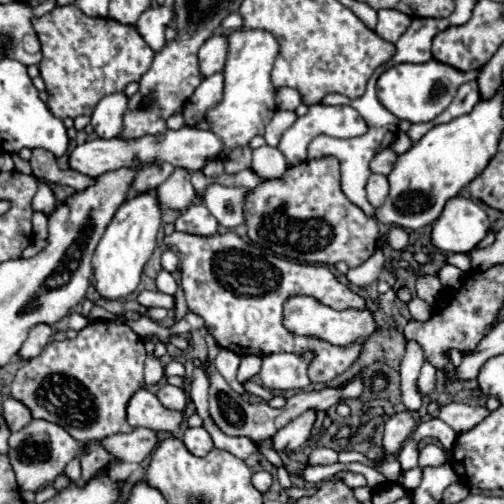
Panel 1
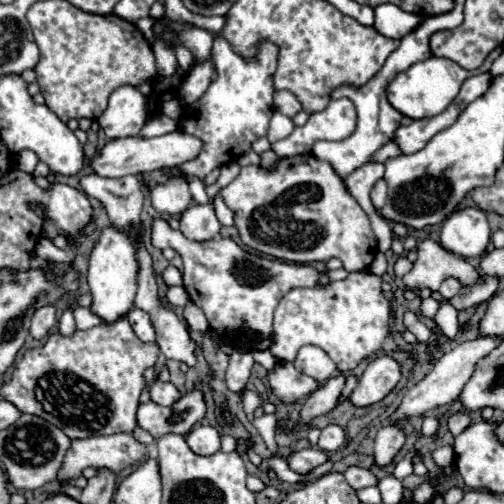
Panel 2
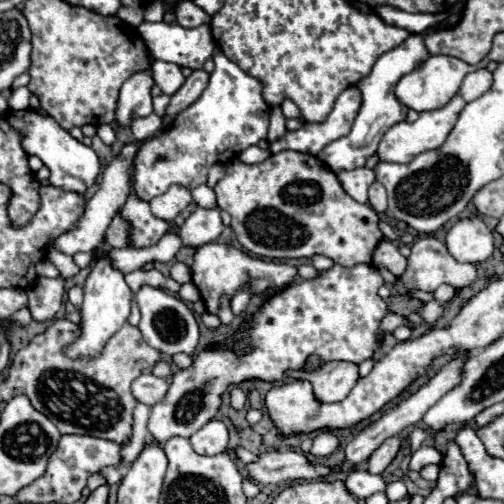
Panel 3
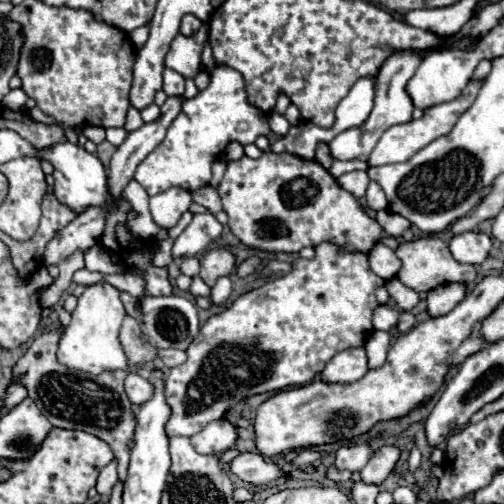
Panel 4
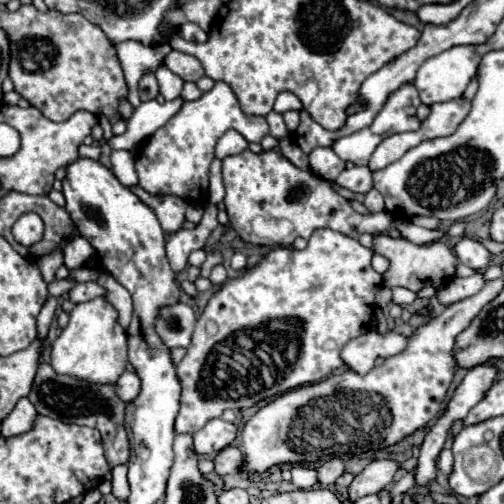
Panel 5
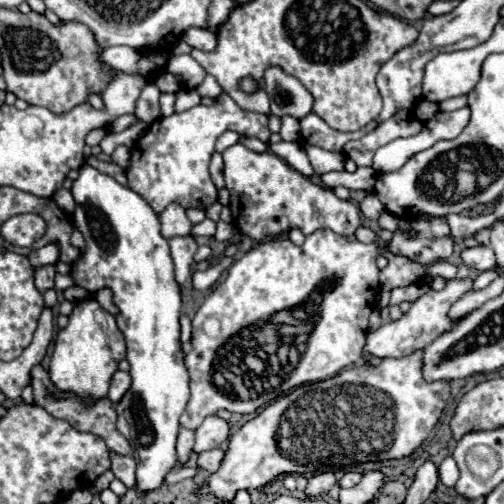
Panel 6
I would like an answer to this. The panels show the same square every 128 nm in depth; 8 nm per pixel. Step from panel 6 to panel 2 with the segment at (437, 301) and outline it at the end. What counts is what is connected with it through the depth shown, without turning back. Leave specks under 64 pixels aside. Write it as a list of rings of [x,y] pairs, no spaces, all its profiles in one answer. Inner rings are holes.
[[[269,349],[266,350],[254,350],[254,361],[262,365],[267,370],[271,370],[277,363],[276,358],[272,356]],[[338,372],[336,376],[326,380],[326,384],[322,384],[318,390],[314,390],[306,398],[306,402],[300,410],[300,424],[308,424],[314,416],[322,416],[322,414],[330,412],[338,404],[344,384],[346,384],[346,376],[342,372]]]

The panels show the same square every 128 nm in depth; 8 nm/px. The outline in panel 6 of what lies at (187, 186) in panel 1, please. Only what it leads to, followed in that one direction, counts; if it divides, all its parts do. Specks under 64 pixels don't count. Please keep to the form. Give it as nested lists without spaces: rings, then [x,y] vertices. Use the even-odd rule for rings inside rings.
[[[94,156],[86,158],[86,162],[88,162],[90,166],[94,166],[96,170],[104,172],[106,176],[112,176],[116,182],[120,182],[120,184],[126,186],[126,174],[124,174],[124,170],[122,170],[118,164],[114,164],[114,162],[100,162],[100,160],[94,158]],[[170,204],[160,214],[160,222],[162,222],[162,236],[166,240],[170,240],[172,236],[188,236],[192,230],[192,224],[186,216],[186,210],[180,204]]]

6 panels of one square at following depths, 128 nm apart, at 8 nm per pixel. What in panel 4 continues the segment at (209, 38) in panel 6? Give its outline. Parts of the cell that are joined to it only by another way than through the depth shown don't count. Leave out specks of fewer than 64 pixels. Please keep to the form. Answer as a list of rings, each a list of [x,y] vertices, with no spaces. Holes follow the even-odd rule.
[[[186,14],[186,16],[182,18],[180,32],[182,32],[182,34],[192,34],[192,32],[198,32],[200,24],[202,24],[202,22],[200,22],[196,16],[192,16],[192,14]]]

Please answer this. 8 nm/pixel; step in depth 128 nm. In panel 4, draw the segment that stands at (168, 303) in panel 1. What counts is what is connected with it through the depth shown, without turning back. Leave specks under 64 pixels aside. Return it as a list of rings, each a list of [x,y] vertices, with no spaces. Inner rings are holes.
[[[194,276],[190,292],[192,292],[192,296],[208,296],[210,298],[210,286],[204,284],[204,280],[200,280],[200,276]]]

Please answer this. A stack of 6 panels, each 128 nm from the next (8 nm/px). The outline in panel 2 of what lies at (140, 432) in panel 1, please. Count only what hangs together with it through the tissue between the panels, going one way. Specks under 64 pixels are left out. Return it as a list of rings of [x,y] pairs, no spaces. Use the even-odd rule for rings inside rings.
[[[112,434],[112,436],[90,436],[90,438],[82,438],[82,440],[72,440],[66,456],[64,456],[64,464],[56,476],[56,480],[60,484],[68,484],[70,480],[82,476],[82,470],[88,466],[96,466],[96,468],[108,468],[108,470],[122,470],[126,466],[132,466],[136,462],[140,462],[146,454],[146,446],[140,444],[132,434]]]

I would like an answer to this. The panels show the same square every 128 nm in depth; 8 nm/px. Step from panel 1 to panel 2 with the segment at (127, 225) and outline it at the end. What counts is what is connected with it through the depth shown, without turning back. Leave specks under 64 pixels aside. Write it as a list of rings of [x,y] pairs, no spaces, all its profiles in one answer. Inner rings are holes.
[[[106,228],[92,250],[86,280],[92,294],[92,314],[100,316],[104,324],[114,324],[118,318],[126,316],[128,310],[134,306],[136,274],[138,274],[138,262],[134,256],[136,256],[136,244],[132,242],[130,234],[126,230],[116,230],[116,228]]]

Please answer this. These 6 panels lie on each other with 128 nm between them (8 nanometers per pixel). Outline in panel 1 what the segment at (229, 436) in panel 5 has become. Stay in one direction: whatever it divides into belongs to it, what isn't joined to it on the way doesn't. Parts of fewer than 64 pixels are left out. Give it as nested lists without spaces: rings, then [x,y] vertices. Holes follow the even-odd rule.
[[[188,428],[184,432],[184,444],[194,456],[206,456],[214,448],[212,438],[204,428]]]

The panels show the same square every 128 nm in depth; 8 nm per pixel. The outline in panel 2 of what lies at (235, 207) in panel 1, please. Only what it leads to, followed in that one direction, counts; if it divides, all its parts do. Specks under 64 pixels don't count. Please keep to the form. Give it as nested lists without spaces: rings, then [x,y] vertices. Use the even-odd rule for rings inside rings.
[[[220,196],[214,198],[214,210],[216,210],[216,216],[218,216],[220,224],[224,224],[224,226],[232,226],[234,224],[234,220],[232,220],[234,212],[224,204],[224,200]]]

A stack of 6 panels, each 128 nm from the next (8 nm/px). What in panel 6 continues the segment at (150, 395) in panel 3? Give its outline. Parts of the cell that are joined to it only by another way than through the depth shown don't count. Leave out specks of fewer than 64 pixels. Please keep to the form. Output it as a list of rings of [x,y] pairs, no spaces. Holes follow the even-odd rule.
[[[116,370],[114,376],[112,376],[112,380],[110,380],[108,398],[116,404],[126,394],[128,388],[130,388],[130,374],[128,372],[122,372],[122,370]]]

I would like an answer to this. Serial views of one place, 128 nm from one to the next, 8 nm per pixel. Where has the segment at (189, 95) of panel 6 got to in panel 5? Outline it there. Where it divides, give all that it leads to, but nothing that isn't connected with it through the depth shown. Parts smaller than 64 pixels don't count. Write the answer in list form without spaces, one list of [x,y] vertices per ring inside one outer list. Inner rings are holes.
[[[178,96],[176,100],[158,104],[156,100],[142,102],[132,118],[126,122],[126,132],[120,136],[112,136],[108,140],[108,146],[112,150],[134,150],[136,144],[144,142],[148,136],[152,136],[158,128],[162,128],[180,108],[184,100]]]

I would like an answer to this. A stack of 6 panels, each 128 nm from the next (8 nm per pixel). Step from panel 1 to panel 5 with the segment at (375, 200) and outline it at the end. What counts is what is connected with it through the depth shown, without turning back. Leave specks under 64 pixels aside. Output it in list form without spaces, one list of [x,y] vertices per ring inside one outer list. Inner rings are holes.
[[[374,188],[366,194],[364,198],[364,206],[368,208],[368,212],[382,212],[384,210],[384,198],[380,196],[380,192],[376,192]]]

